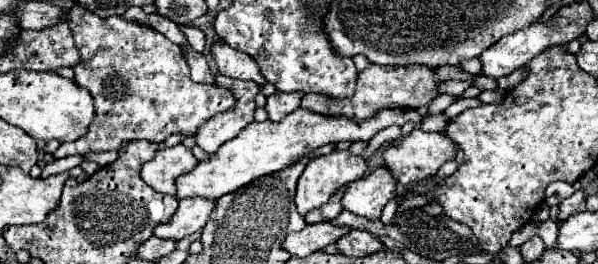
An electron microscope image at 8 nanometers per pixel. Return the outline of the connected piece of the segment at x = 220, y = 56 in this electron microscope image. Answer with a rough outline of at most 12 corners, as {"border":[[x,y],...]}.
{"border":[[224,42],[212,46],[222,76],[252,80],[260,86],[256,106],[266,104],[266,80],[258,64]]}

